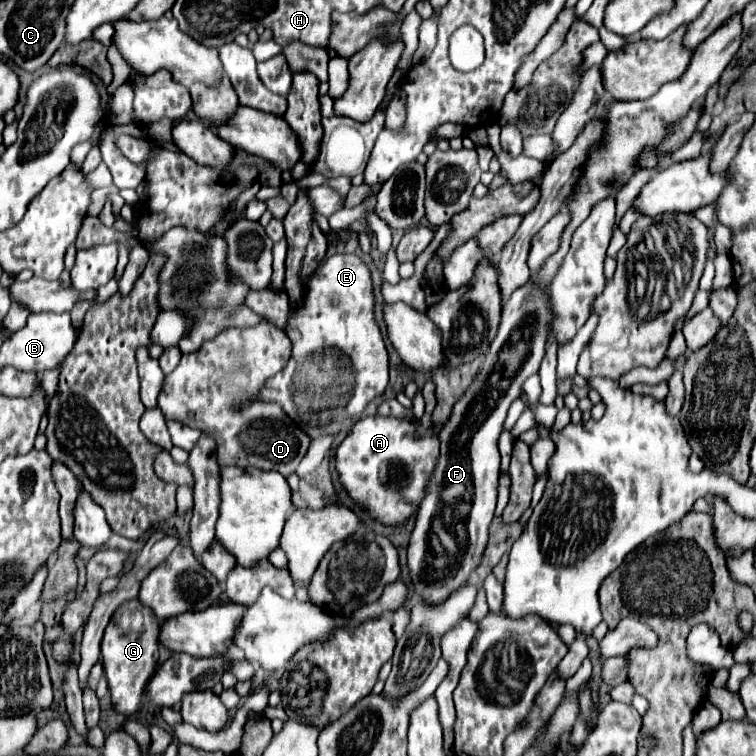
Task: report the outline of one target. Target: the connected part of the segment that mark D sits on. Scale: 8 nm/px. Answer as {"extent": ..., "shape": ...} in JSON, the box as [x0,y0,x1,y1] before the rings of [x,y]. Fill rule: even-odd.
{"extent":[158,323,312,477],"shape":[[[258,323],[254,327],[230,327],[210,341],[204,341],[200,351],[182,355],[180,365],[164,379],[158,407],[164,417],[176,419],[186,427],[200,429],[216,441],[218,465],[258,467],[262,471],[278,471],[288,477],[296,471],[306,455],[312,439],[300,431],[296,423],[272,403],[252,403],[240,413],[232,409],[238,399],[252,389],[258,389],[264,379],[280,373],[292,357],[292,343],[284,331],[272,323]]]}

